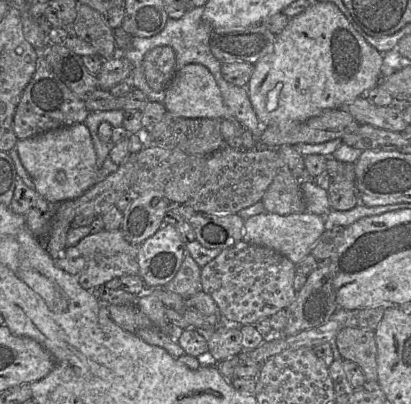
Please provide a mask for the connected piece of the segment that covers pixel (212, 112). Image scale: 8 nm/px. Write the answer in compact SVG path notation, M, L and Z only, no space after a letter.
M189 64L176 72L174 78L165 89L163 102L166 110L177 116L195 118L218 118L221 120L236 120L223 102L220 89L211 74L203 65Z

